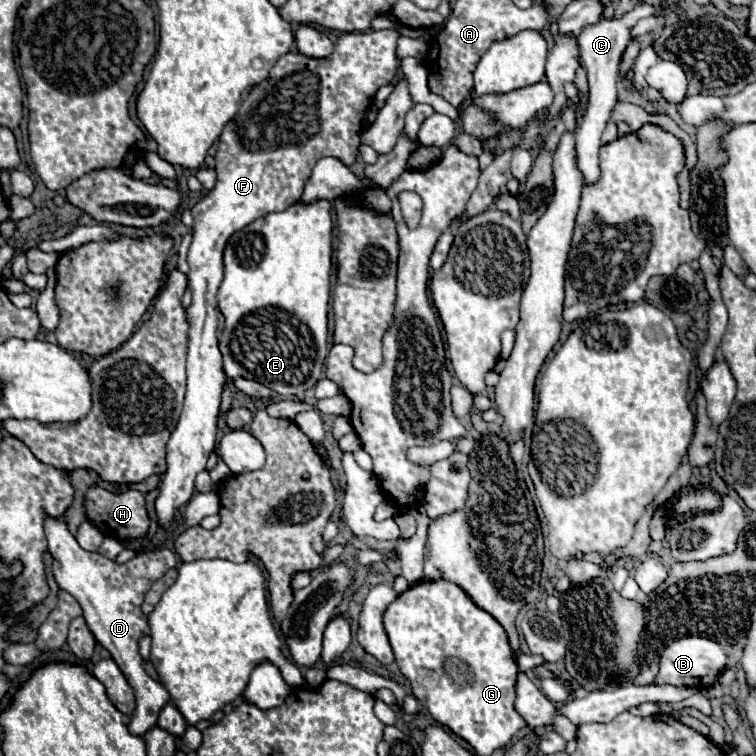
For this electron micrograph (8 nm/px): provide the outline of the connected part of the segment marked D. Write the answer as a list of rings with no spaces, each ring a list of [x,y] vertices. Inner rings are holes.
[[[46,516],[44,532],[46,532],[46,540],[48,540],[48,550],[54,558],[54,562],[52,562],[54,580],[62,590],[70,592],[78,600],[78,604],[84,610],[84,618],[88,622],[90,632],[112,654],[114,662],[124,672],[128,684],[132,686],[132,690],[136,694],[136,710],[130,718],[128,730],[134,736],[144,736],[150,728],[156,726],[158,714],[170,702],[170,696],[168,696],[166,688],[158,680],[150,678],[142,668],[142,656],[138,654],[138,640],[144,634],[150,634],[150,626],[148,626],[148,620],[142,614],[140,606],[142,606],[142,600],[144,600],[144,594],[148,592],[148,588],[158,578],[162,578],[168,568],[174,568],[176,564],[180,564],[178,556],[168,548],[160,548],[160,550],[152,550],[150,554],[140,552],[132,560],[118,564],[98,552],[86,552],[76,542],[76,538],[68,530],[66,522],[60,518]]]

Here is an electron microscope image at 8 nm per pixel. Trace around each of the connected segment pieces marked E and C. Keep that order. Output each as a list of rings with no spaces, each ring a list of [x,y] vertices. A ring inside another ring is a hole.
[[[316,200],[310,204],[296,202],[288,206],[282,212],[268,214],[264,218],[254,220],[252,224],[244,226],[238,230],[230,240],[224,250],[224,280],[218,290],[218,306],[220,312],[226,318],[226,328],[220,332],[220,352],[224,356],[224,370],[228,380],[234,380],[236,376],[244,376],[248,380],[256,380],[264,384],[266,388],[282,394],[282,396],[298,396],[304,398],[304,392],[312,386],[322,376],[322,364],[324,358],[328,356],[328,300],[330,300],[330,268],[332,268],[332,216],[330,216],[332,204],[328,200]]]
[[[642,4],[636,6],[636,10],[628,12],[622,20],[616,18],[602,18],[596,24],[588,24],[582,28],[582,32],[578,34],[578,46],[580,46],[580,58],[582,64],[588,72],[588,82],[590,82],[590,98],[588,98],[588,108],[584,112],[582,122],[576,128],[576,152],[578,152],[578,168],[584,174],[584,182],[592,184],[592,180],[596,180],[596,176],[600,176],[600,168],[598,168],[598,150],[600,150],[600,136],[602,130],[610,118],[612,106],[616,104],[616,80],[618,80],[618,64],[622,58],[622,52],[630,40],[630,28],[642,18],[642,16],[650,16],[656,12],[656,6],[650,4]]]

